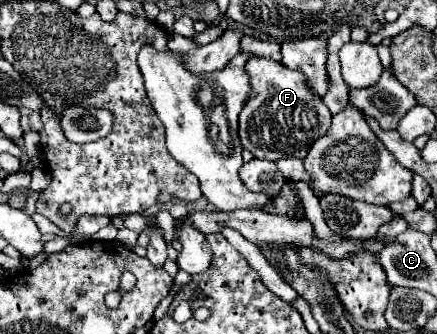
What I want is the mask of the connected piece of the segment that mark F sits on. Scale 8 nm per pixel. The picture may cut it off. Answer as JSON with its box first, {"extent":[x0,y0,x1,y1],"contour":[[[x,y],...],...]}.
{"extent":[239,57,331,159],"contour":[[[251,57],[247,61],[247,71],[251,75],[253,89],[247,107],[239,115],[239,137],[243,147],[249,149],[257,159],[303,159],[309,153],[309,147],[321,139],[331,125],[331,113],[327,105],[311,91],[301,71],[283,67],[273,59]]]}

